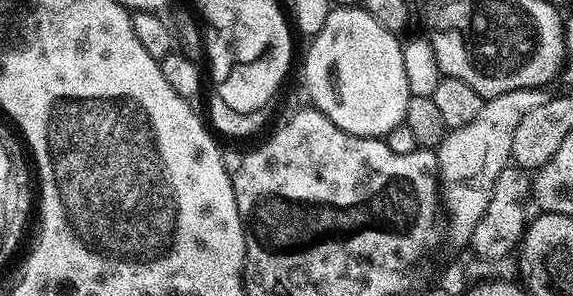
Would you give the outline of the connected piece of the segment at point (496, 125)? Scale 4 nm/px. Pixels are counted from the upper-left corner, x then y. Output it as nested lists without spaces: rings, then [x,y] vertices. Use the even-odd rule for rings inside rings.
[[[542,86],[518,88],[514,92],[487,99],[482,112],[478,112],[470,124],[449,130],[438,147],[438,157],[442,200],[447,211],[448,208],[450,210],[452,224],[456,229],[464,230],[468,236],[474,232],[478,220],[482,220],[482,212],[486,212],[486,204],[490,204],[490,192],[494,188],[494,180],[498,180],[498,172],[509,165],[514,128],[518,128],[518,120],[522,120],[526,112],[549,102],[553,96],[551,89]]]

